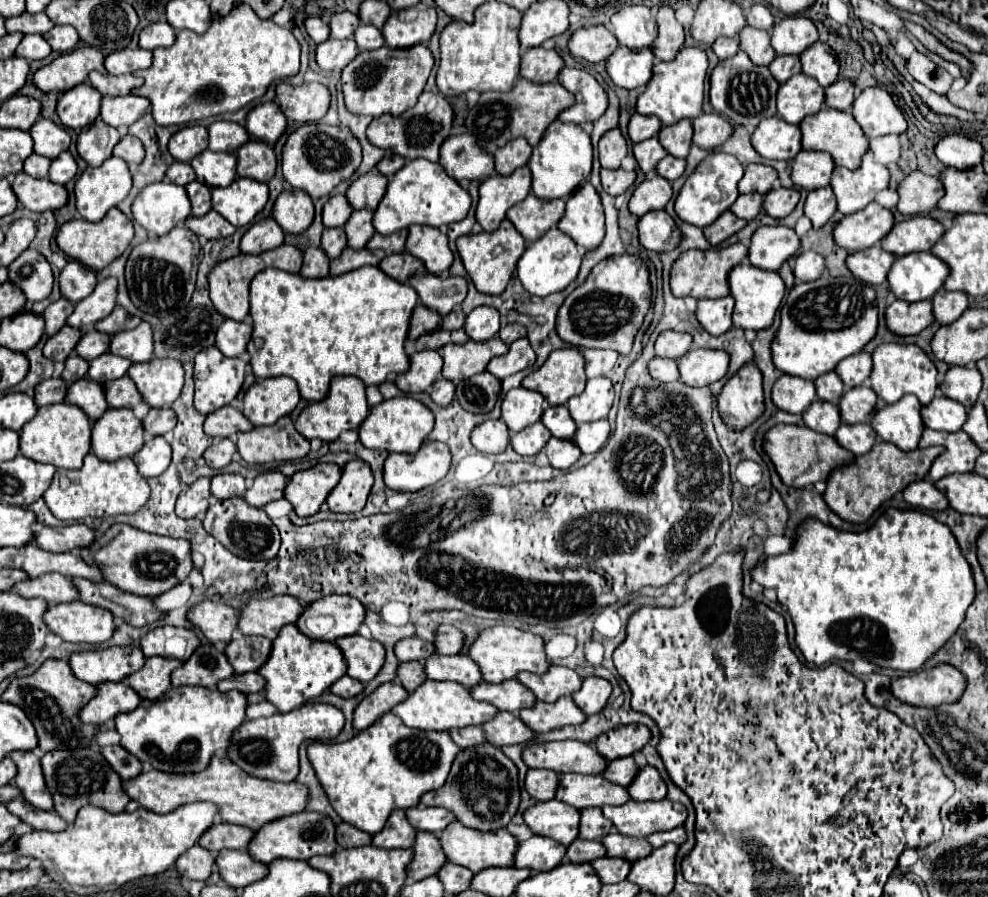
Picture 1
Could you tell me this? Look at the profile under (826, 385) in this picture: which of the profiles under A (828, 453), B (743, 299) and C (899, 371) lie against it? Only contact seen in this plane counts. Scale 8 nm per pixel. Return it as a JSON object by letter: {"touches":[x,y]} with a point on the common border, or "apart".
{"A":"apart","B":"apart","C":"apart"}

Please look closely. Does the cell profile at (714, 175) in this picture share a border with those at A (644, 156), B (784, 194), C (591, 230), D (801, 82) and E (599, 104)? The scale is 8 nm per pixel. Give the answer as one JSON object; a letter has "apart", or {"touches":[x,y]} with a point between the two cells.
{"A":"apart","B":"apart","C":"apart","D":"apart","E":"apart"}

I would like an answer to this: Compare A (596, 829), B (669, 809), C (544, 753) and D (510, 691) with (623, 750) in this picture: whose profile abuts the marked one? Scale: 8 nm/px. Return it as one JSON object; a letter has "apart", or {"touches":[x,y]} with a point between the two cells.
{"A":"apart","B":"apart","C":{"touches":[600,752]},"D":"apart"}

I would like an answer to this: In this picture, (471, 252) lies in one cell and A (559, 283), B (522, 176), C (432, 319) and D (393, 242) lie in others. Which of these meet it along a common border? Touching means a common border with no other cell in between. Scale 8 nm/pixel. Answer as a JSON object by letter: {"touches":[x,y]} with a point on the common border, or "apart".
{"A":{"touches":[520,257]},"B":{"touches":[496,228]},"C":"apart","D":"apart"}

